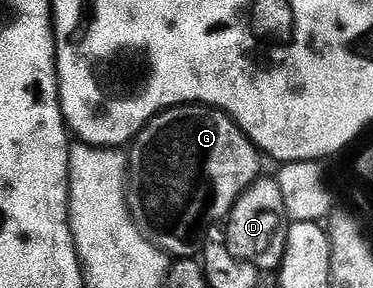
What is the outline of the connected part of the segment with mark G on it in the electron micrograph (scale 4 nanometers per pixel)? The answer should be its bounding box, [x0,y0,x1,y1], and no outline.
[126,104,262,259]

